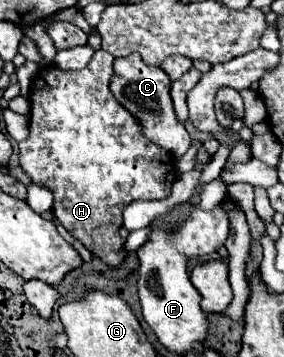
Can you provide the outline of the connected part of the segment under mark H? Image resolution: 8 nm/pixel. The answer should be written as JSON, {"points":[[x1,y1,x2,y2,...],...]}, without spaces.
{"points":[[98,49,92,61,80,71,62,71,56,65,44,65,36,71,30,89,30,133,18,143,20,165,30,175,34,183,52,187,54,191,54,215,64,225,64,229,78,239,86,249,96,253,110,267,118,267,124,259,124,237,120,237,122,227,122,207,136,199,164,199,170,195,172,183,176,181,176,163,168,151,154,147,142,137,138,121,124,111,124,107,114,99,108,89,112,77,114,57]]}

